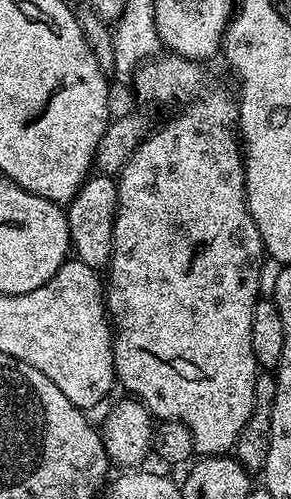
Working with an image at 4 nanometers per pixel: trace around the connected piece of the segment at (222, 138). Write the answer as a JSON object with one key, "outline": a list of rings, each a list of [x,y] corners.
{"outline":[[[170,52],[164,53],[162,56],[156,56],[143,63],[138,67],[133,79],[133,87],[144,98],[145,101],[151,102],[156,98],[159,102],[167,102],[170,98],[188,98],[188,102],[184,104],[183,111],[176,116],[172,122],[167,122],[163,127],[152,129],[151,135],[135,149],[133,156],[123,166],[122,174],[118,175],[119,183],[119,207],[115,210],[115,227],[113,228],[113,252],[111,253],[111,264],[105,271],[105,301],[107,304],[107,312],[109,321],[113,327],[113,341],[115,344],[115,377],[120,387],[124,386],[127,389],[126,393],[139,402],[152,414],[156,419],[166,420],[169,422],[184,422],[189,428],[189,432],[193,432],[193,444],[195,445],[195,454],[199,456],[223,456],[228,452],[234,451],[235,441],[237,436],[241,436],[241,428],[245,428],[245,420],[249,420],[249,416],[255,407],[255,376],[257,373],[257,363],[253,356],[253,340],[251,339],[251,329],[253,328],[253,308],[255,303],[260,301],[259,293],[259,265],[264,257],[263,241],[261,240],[261,232],[257,232],[257,224],[253,224],[253,216],[247,207],[247,181],[243,178],[243,155],[241,153],[241,139],[239,136],[239,107],[236,99],[231,98],[207,75],[207,70],[202,61],[193,58],[180,58],[177,54]]]}

